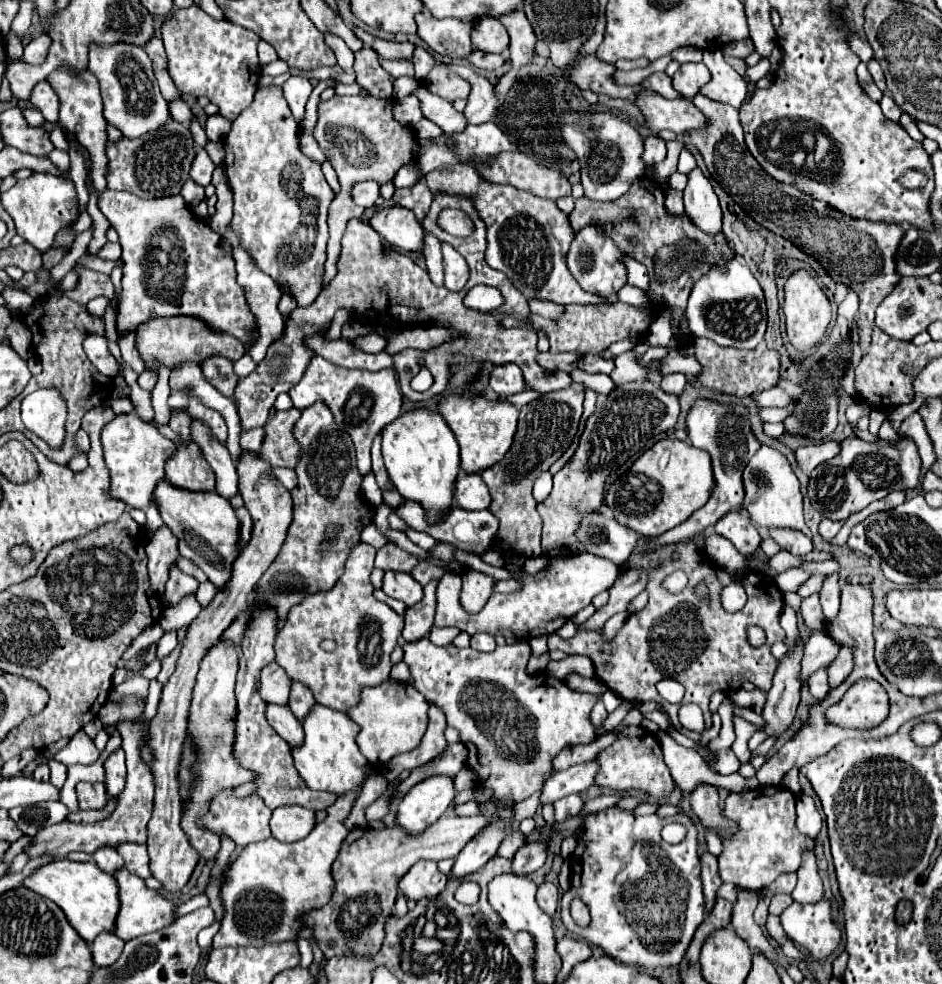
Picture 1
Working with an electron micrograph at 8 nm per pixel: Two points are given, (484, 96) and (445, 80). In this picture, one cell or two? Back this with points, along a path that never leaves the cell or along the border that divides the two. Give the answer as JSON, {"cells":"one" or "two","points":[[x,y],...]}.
{"cells":"two","points":[[444,64],[450,71],[470,82],[472,90],[467,100]]}

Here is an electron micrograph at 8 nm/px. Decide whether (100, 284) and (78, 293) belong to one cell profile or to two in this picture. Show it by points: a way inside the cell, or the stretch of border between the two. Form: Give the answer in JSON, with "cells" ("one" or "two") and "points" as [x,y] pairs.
{"cells":"one","points":[[89,292]]}

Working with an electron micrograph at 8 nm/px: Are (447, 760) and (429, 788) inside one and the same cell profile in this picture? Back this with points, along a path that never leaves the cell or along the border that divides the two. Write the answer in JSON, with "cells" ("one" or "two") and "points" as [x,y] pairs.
{"cells":"two","points":[[396,807],[401,798],[405,797],[406,793],[416,783],[420,783],[420,781],[429,779],[434,775],[453,777]]}

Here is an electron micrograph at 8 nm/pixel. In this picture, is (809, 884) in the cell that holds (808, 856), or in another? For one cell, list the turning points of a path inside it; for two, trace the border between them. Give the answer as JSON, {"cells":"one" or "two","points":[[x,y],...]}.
{"cells":"one","points":[[810,870]]}

